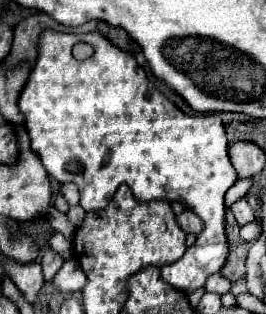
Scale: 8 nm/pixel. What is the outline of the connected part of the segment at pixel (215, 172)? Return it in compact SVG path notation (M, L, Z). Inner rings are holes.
M55 30L41 34L37 64L21 92L19 110L25 114L31 150L39 156L49 176L61 184L73 182L79 188L81 206L85 212L105 208L115 190L121 184L127 184L137 200L181 202L203 220L203 230L197 236L197 242L187 248L183 258L161 268L161 278L169 286L189 294L197 288L203 288L209 276L221 272L229 254L225 236L225 192L237 182L237 174L229 162L229 142L219 116L213 114L195 118L183 114L153 86L145 70L137 70L133 56L115 48L99 32L65 34ZM79 40L89 42L95 48L95 54L83 62L77 62L71 54L71 48Z

